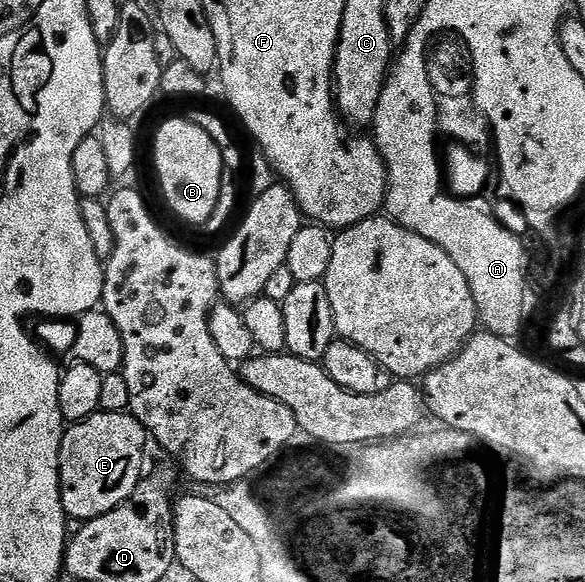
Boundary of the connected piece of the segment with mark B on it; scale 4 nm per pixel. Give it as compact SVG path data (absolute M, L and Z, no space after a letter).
M190 117L171 118L160 124L155 134L155 174L168 208L181 221L202 227L209 216L213 216L221 196L221 148L217 148L213 136L209 136L205 128L197 128Z

